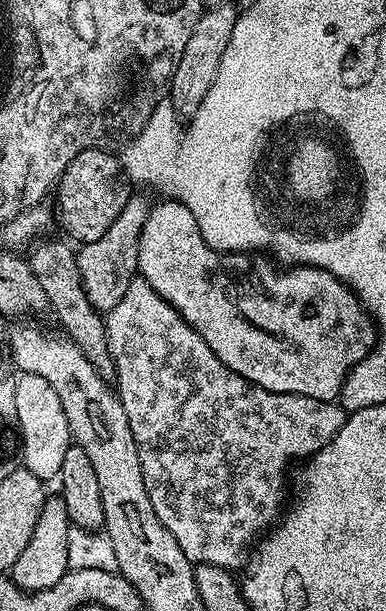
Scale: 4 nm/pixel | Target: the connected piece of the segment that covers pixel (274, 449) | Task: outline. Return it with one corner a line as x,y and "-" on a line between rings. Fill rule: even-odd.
139,275
134,277
131,287
127,287
123,299
119,299
119,303
115,303
113,310
105,317
105,330
113,356
115,392
123,403
123,411
127,411
127,423
131,423
131,435
135,435
135,447
139,451
139,467
143,467
143,483
147,483
147,495
151,495
151,507
155,507
159,523
163,523
163,527
167,527
171,535
175,535
175,543
183,547
183,555
187,555
187,559
193,562
194,566
214,565
237,571
245,561
245,552
249,548
252,550
258,538
266,531
272,530
275,522
282,516
283,506
286,504
285,472
288,471
289,464
292,461
300,462
302,459
314,457
320,449
327,447
327,443
331,443
331,439
335,439
335,435
343,427
347,416
345,410
337,401
311,399
307,395
294,393
272,393
243,379
235,371
228,369
217,358
215,351
211,351
211,347
207,347
207,343
203,343
199,334
181,318
179,311
175,311
175,307
171,307
171,303
160,297
155,287
151,287
151,283
147,283

